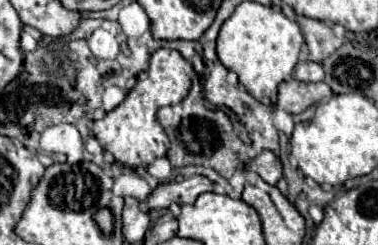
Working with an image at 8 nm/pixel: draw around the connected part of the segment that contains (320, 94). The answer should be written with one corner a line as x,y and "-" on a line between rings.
297,79
283,81
279,85
279,99
277,109
283,109
287,113
303,113
309,105
327,101
333,95
331,87
327,83
303,83

